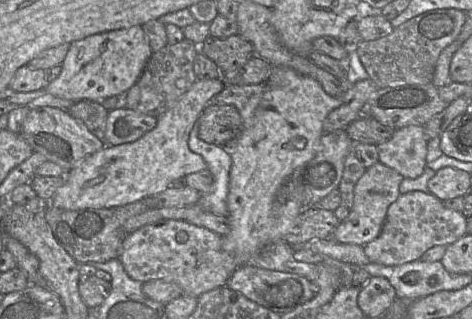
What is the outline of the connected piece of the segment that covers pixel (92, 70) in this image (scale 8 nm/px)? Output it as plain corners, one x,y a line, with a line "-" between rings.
140,25
111,30
87,36
70,43
69,50
61,64
60,75
46,87
50,94
75,103
89,100
102,103
106,98
127,93
140,77
153,51

